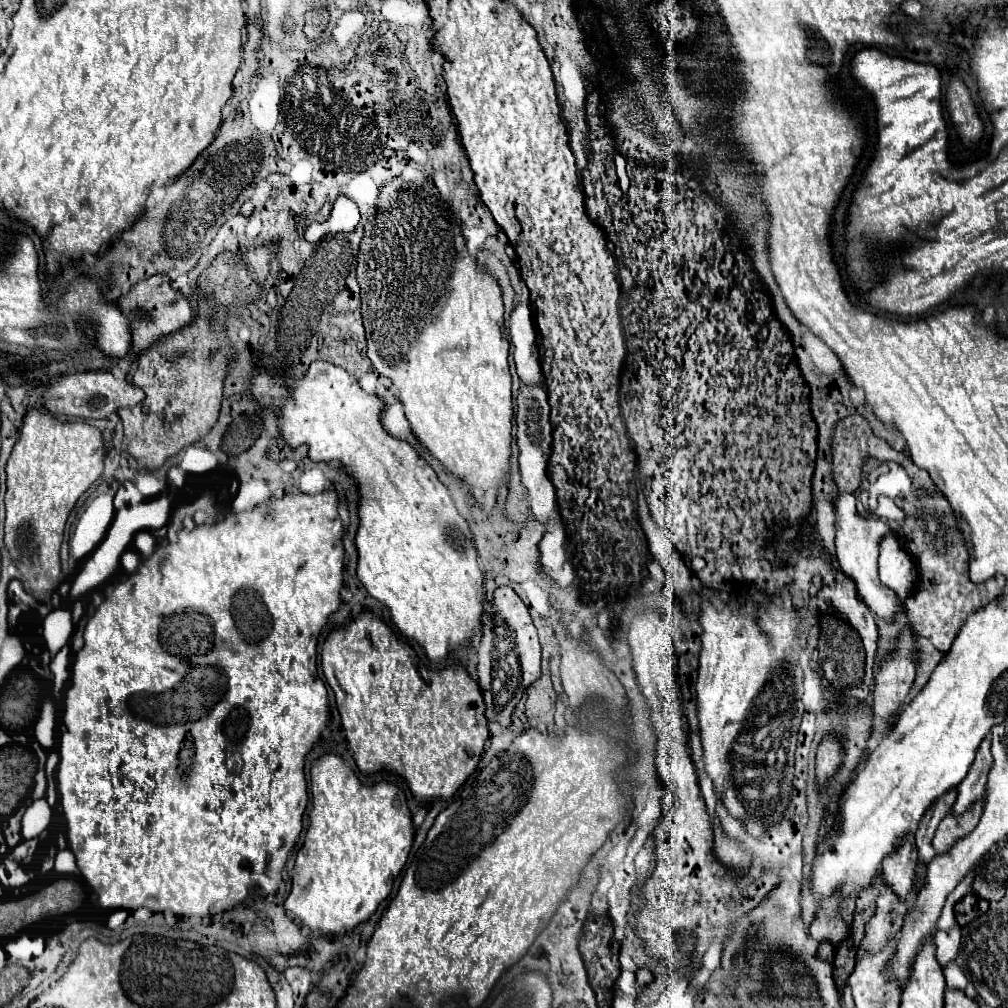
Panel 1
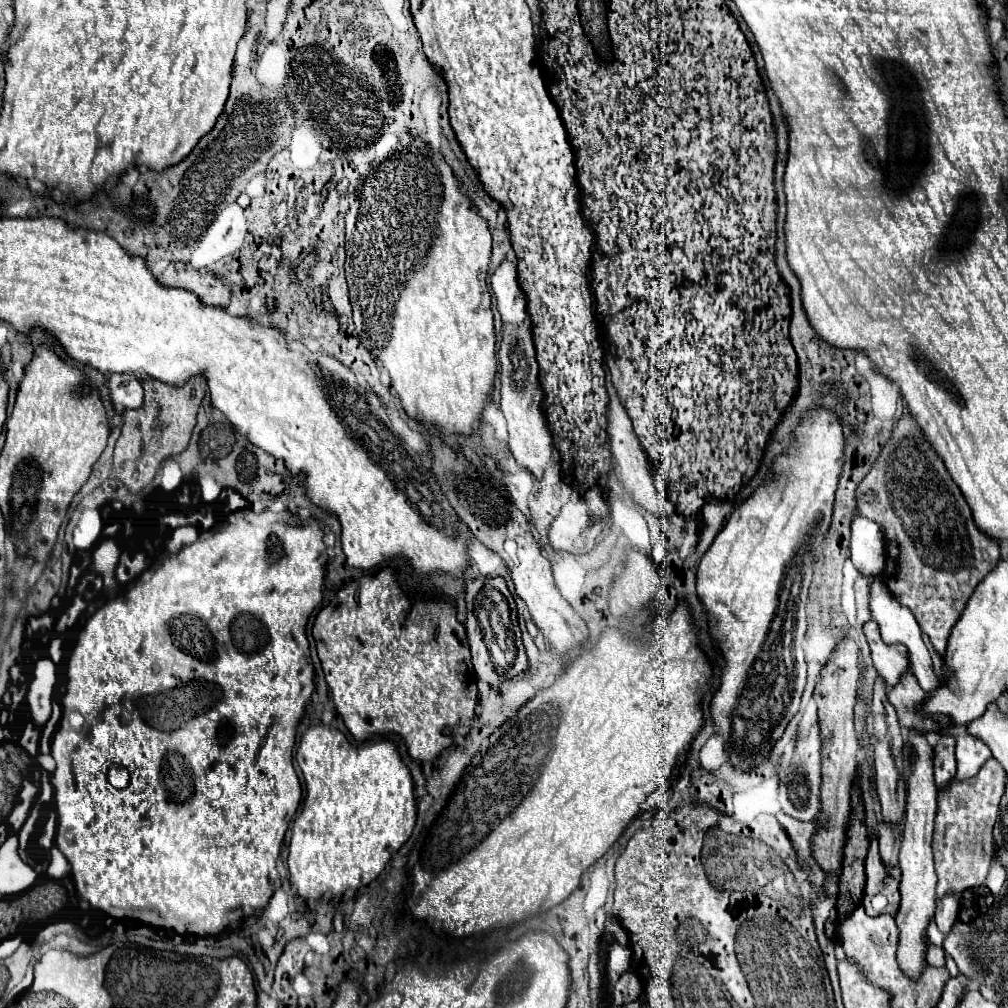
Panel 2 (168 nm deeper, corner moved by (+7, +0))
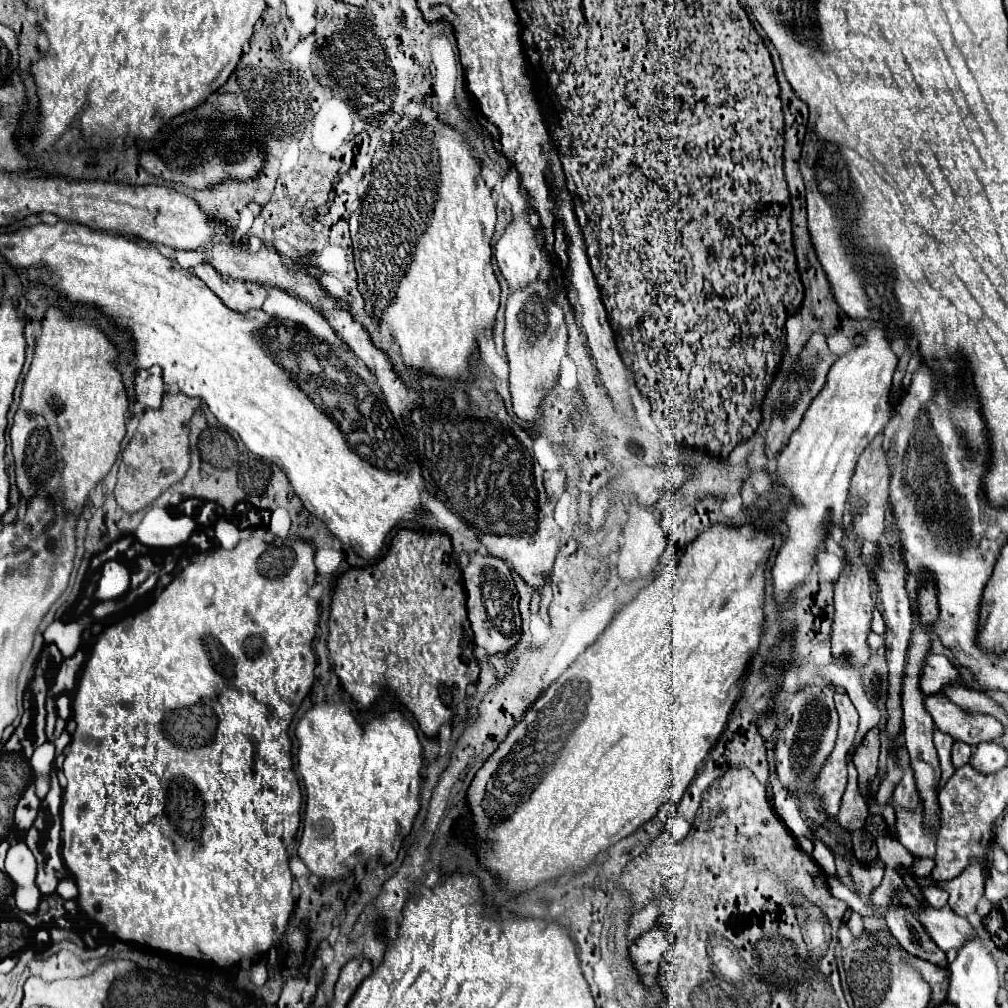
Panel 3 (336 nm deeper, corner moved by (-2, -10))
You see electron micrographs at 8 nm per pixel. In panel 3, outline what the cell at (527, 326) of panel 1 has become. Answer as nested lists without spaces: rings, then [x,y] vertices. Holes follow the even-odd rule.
[[[526,211],[506,227],[504,235],[496,243],[496,253],[494,255],[496,255],[502,279],[510,287],[510,293],[524,291],[528,287],[528,283],[536,281],[538,277],[548,277],[550,275],[550,273],[540,273],[542,261],[544,261],[544,251],[542,251],[542,247],[540,247],[540,243],[536,239],[536,229],[530,223],[530,215]]]

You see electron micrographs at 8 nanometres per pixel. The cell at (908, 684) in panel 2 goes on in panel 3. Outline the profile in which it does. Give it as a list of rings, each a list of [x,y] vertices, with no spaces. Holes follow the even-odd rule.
[[[940,693],[926,695],[924,707],[930,713],[934,725],[942,733],[948,733],[954,741],[964,741],[970,747],[976,747],[982,741],[996,741],[1002,735],[1000,721],[986,715],[980,717],[964,715],[964,711],[960,711],[954,703],[950,703]]]

